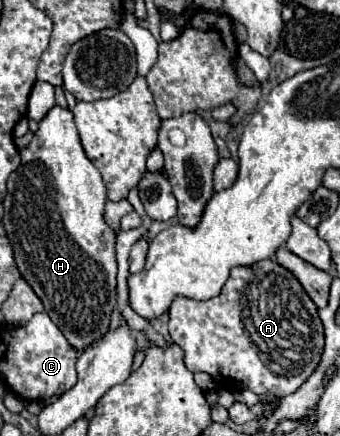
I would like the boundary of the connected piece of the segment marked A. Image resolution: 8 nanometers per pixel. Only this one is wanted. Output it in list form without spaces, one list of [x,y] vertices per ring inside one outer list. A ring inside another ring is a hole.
[[[273,260],[233,268],[223,292],[211,300],[175,300],[169,308],[169,336],[185,352],[185,366],[191,372],[207,372],[227,390],[239,384],[257,396],[273,394],[279,398],[295,392],[311,376],[323,352],[317,306],[299,280]],[[249,280],[251,306],[241,306]]]

